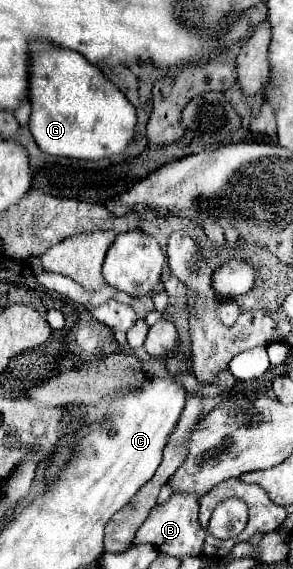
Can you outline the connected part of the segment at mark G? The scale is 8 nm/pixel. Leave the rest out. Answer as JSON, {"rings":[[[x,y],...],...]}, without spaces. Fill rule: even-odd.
{"rings":[[[37,41],[31,45],[31,121],[29,129],[35,137],[35,143],[41,151],[57,157],[73,157],[73,159],[105,159],[125,151],[135,133],[135,107],[127,101],[127,97],[109,83],[97,67],[93,67],[81,53],[55,47],[47,41]]]}

